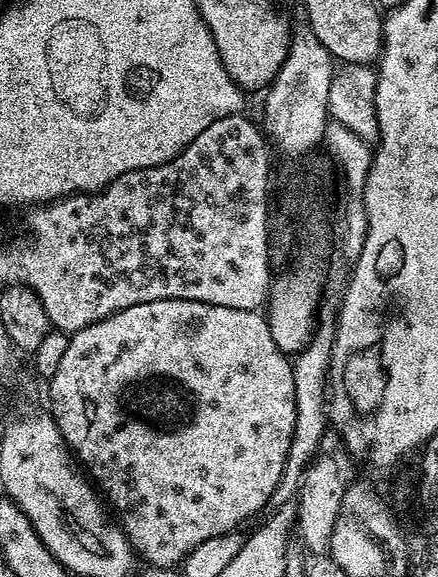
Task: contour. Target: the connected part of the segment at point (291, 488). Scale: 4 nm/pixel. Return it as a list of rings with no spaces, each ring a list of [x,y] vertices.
[[[318,330],[310,339],[309,344],[301,351],[296,352],[295,358],[292,360],[295,379],[295,429],[281,480],[267,504],[270,512],[272,510],[281,511],[289,502],[290,506],[298,498],[301,490],[301,477],[304,475],[306,467],[322,450],[320,447],[321,438],[325,435],[325,419],[327,423],[327,372],[329,357],[332,354],[333,335],[330,332]]]

